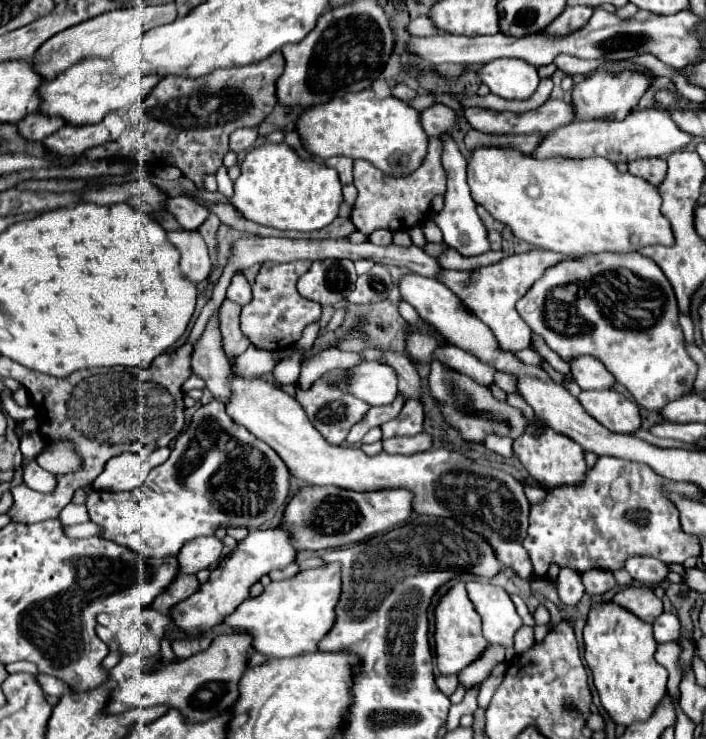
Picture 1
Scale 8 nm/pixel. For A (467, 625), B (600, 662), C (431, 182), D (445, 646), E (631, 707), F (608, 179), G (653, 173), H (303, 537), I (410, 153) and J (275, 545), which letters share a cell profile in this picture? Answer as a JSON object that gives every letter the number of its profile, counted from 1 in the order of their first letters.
{"A":1,"B":2,"C":3,"D":1,"E":2,"F":4,"G":5,"H":6,"I":7,"J":8}

